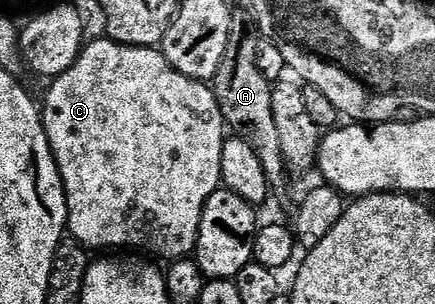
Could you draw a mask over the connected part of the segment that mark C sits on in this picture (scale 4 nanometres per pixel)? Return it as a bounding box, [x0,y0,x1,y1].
[41,38,225,262]

